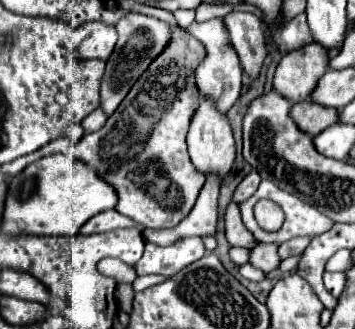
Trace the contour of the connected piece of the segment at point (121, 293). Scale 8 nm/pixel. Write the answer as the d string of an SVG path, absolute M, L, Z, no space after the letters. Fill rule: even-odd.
M122 283L116 287L116 299L118 299L118 305L120 305L120 311L126 311L130 313L132 309L132 302L134 298L134 291L132 285L128 283Z

